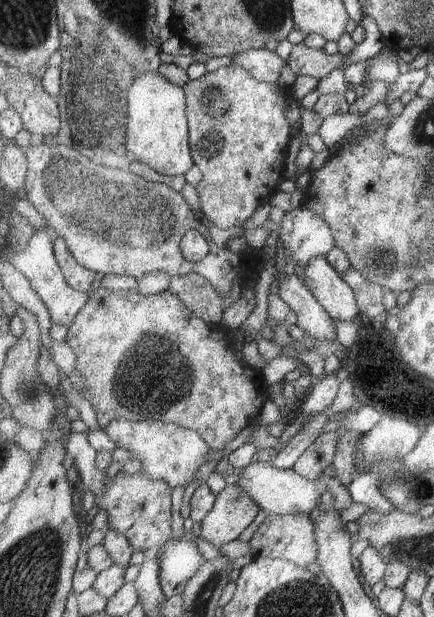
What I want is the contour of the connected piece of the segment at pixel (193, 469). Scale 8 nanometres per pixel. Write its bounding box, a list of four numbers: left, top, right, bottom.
[103,419,211,488]

